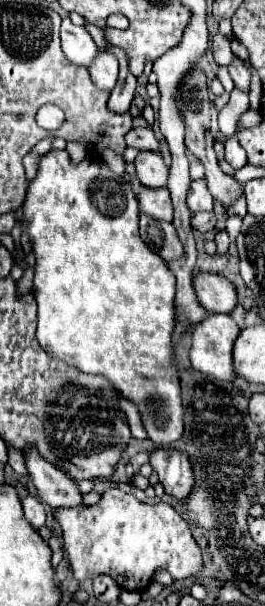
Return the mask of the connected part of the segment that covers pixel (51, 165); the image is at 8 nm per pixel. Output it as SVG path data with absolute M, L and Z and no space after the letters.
M48 152L40 158L40 168L36 178L28 186L28 194L24 200L24 230L28 236L34 238L34 258L36 258L36 274L34 274L34 296L38 302L38 332L36 338L40 346L56 360L62 360L70 366L80 368L88 374L102 374L106 376L112 386L130 402L136 404L142 424L146 428L148 438L154 442L154 448L162 448L164 444L176 442L184 434L184 408L180 396L180 376L178 366L174 360L174 328L176 328L176 312L174 312L174 276L170 274L166 262L156 256L140 238L138 234L138 200L132 192L132 186L116 176L104 162L82 160L80 164L72 164L68 154L62 152Z

